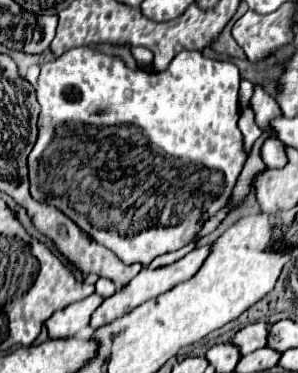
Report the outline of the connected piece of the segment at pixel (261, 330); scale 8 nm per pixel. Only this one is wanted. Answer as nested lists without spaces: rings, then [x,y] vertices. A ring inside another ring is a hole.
[[[258,321],[258,323],[252,323],[252,325],[244,327],[242,331],[236,333],[234,345],[240,347],[242,355],[248,355],[248,353],[252,353],[256,349],[266,347],[268,345],[268,323]]]

